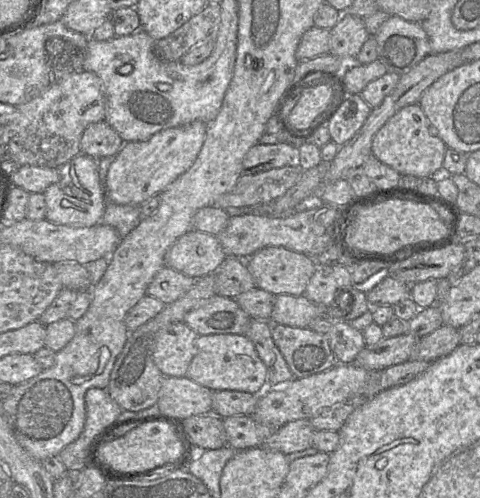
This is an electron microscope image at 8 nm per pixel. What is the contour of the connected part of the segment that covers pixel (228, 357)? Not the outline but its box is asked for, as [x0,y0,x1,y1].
[186,334,271,397]

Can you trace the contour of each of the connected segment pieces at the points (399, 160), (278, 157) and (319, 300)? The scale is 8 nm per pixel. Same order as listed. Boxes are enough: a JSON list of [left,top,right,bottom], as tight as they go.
[[371,103,445,179],[242,143,298,174],[304,265,352,305]]

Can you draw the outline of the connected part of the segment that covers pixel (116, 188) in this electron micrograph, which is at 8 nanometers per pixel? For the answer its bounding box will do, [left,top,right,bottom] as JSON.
[104,120,208,206]

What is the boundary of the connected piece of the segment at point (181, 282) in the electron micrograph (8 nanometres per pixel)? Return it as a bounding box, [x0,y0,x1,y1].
[147,266,199,305]

